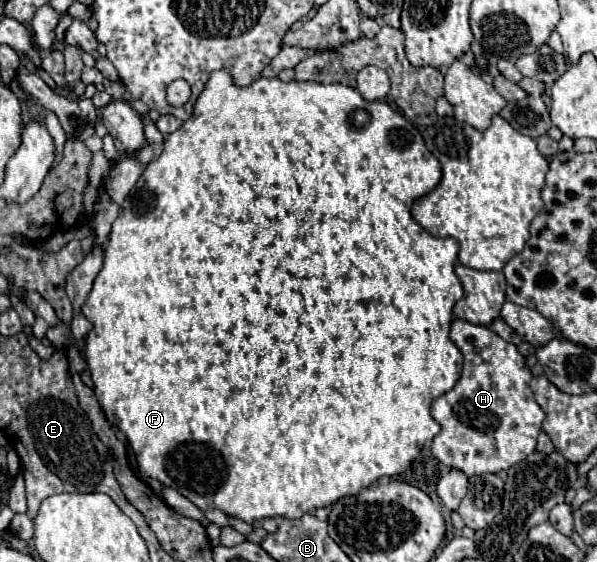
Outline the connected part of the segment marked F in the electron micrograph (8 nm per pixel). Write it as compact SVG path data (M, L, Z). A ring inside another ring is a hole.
M214 71L198 97L194 105L194 113L188 121L182 123L182 127L174 133L170 133L164 141L164 151L158 157L156 163L150 163L138 183L132 187L130 195L124 199L120 205L120 215L112 223L112 231L108 237L108 247L104 249L104 265L94 279L94 287L88 293L82 313L86 315L88 321L92 321L92 331L86 337L86 363L92 381L94 381L94 393L100 401L100 407L104 409L106 417L110 419L112 425L116 425L132 445L138 461L138 471L142 475L148 475L156 481L160 481L166 487L176 489L180 495L184 495L188 501L192 501L200 511L208 509L220 509L228 517L236 517L246 523L262 521L266 517L286 517L286 519L300 519L304 513L310 513L314 509L332 505L334 501L346 497L346 495L358 495L360 489L368 487L370 483L378 481L380 477L388 475L400 475L404 473L410 463L418 457L426 441L432 441L434 435L440 431L440 425L432 419L430 415L430 405L436 397L444 395L454 387L454 383L460 379L462 371L462 353L458 347L450 341L450 323L452 323L452 307L454 303L464 295L464 289L454 273L454 265L458 261L458 241L452 237L440 239L432 237L428 231L424 231L410 215L412 203L430 193L442 177L442 169L438 159L430 155L430 151L424 145L422 135L418 129L406 121L396 109L392 109L384 101L366 101L354 87L332 83L332 85L322 85L316 81L290 81L284 83L278 77L274 79L256 79L254 83L246 87L236 87L232 83L232 77L226 71Z

